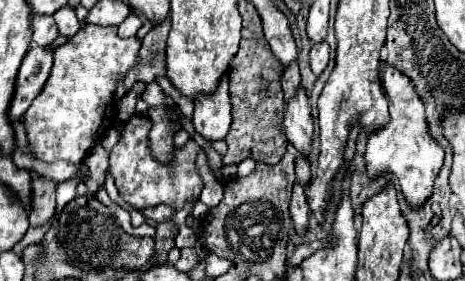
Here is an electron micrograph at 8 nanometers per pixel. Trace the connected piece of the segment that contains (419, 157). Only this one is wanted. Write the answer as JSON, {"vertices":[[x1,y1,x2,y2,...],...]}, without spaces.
{"vertices":[[380,62,382,70,382,86,386,98,390,102,390,122,374,132,370,132,366,142,366,170,368,176,378,176,380,172,392,172,398,178,398,184,412,206,422,206,422,202,432,194,432,184,442,168,444,150,442,146,430,136,428,122,424,114,424,104,418,96,414,82,402,74,398,68]]}

